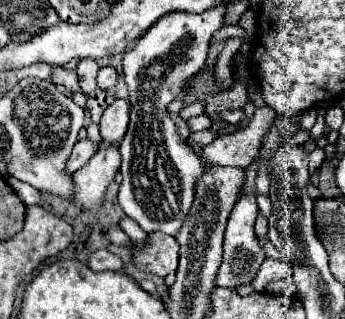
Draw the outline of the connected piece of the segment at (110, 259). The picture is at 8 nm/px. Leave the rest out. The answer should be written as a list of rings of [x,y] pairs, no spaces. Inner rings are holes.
[[[98,249],[98,251],[94,251],[90,255],[88,267],[94,273],[100,273],[100,271],[120,271],[122,269],[122,261],[120,261],[120,257],[116,257],[108,249]]]

